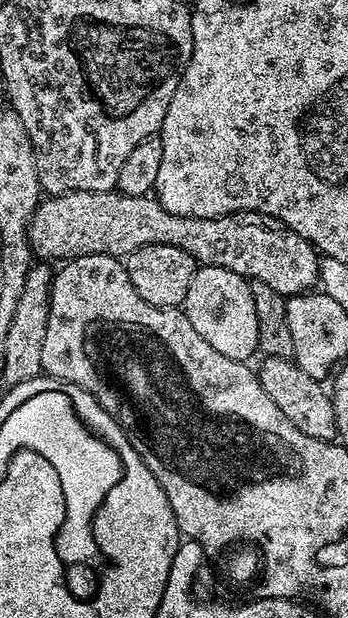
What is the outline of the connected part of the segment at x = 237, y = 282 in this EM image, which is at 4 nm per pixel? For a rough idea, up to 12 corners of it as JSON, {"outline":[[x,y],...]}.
{"outline":[[198,267],[183,306],[227,359],[259,349],[259,315],[242,274]]}

